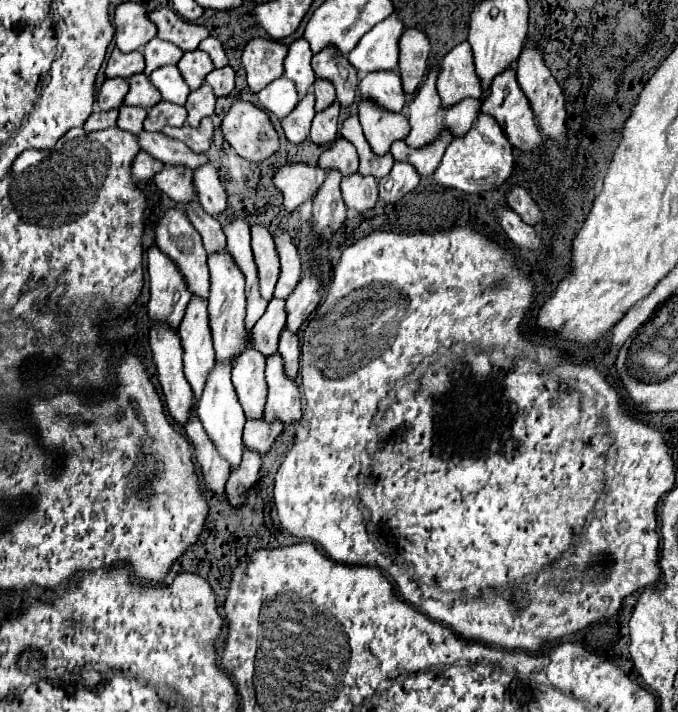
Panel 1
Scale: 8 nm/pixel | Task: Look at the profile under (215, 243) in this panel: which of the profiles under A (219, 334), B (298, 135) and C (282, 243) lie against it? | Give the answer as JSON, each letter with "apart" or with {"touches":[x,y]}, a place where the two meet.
{"A":{"touches":[217,252]},"B":"apart","C":"apart"}

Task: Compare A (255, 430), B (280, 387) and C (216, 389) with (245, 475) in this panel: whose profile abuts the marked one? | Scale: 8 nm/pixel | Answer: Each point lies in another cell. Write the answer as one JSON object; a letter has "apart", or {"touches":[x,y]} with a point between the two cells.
{"A":{"touches":[254,450]},"B":"apart","C":{"touches":[240,460]}}

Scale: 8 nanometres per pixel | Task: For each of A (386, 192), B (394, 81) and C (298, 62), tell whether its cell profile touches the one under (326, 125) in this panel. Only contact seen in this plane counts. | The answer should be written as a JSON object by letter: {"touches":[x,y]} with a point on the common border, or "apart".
{"A":"apart","B":"apart","C":"apart"}

